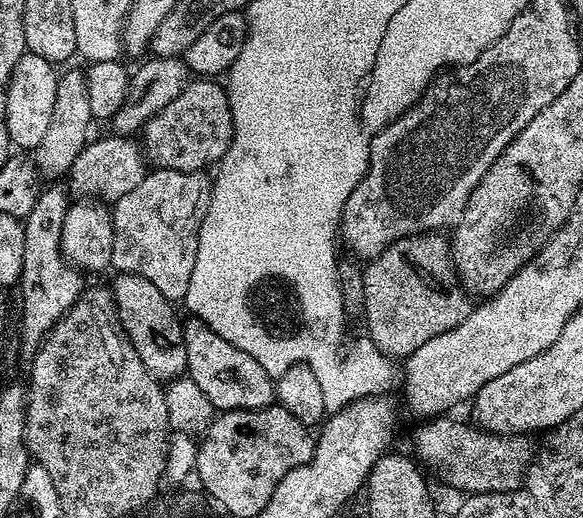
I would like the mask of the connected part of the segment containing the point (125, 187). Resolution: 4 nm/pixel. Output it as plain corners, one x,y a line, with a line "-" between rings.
124,135
107,136
100,137
97,141
96,138
89,140
84,150
78,155
78,159
74,159
74,163
67,171
67,188
73,194
76,192
77,198
99,199
104,203
114,203
118,199
122,199
122,195
134,191
134,187
138,187
138,183
142,183
146,172
146,161
137,142
135,145
132,142
135,140

